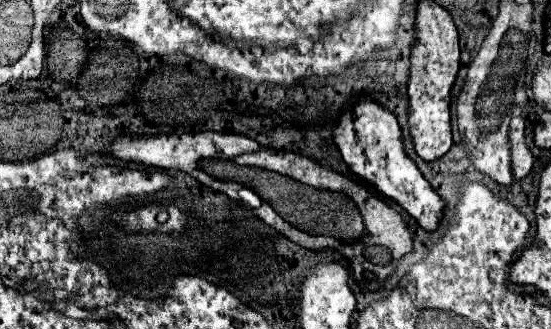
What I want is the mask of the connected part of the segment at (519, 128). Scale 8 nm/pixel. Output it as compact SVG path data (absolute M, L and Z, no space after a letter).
M514 117L512 119L512 129L510 129L510 141L512 141L512 173L516 179L522 179L530 173L532 165L534 165L534 155L530 151L530 147L526 145L526 137L524 137L524 119L522 117Z

